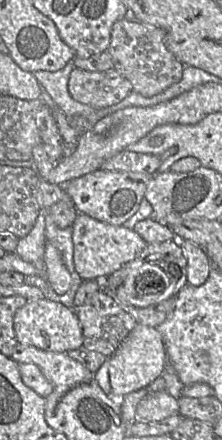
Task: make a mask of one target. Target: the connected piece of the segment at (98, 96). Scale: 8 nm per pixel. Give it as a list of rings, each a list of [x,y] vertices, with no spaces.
[[[75,68],[68,80],[68,92],[71,97],[95,109],[117,104],[131,91],[131,83],[117,69],[90,72]]]

